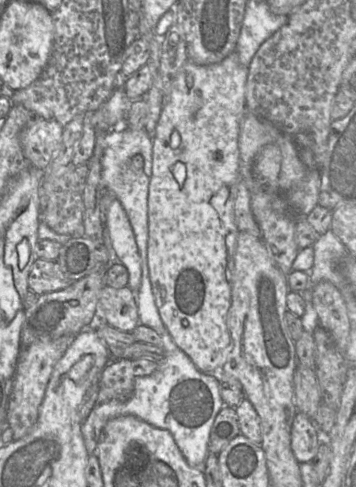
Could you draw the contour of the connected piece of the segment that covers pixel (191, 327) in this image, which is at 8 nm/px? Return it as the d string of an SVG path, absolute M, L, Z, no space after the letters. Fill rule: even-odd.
M236 51L216 64L197 65L191 61L187 61L175 79L169 97L165 99L165 104L153 134L152 173L148 187L148 274L156 307L168 333L177 347L204 373L213 373L221 370L231 344L226 316L231 305L232 273L238 236L234 217L234 201L237 184L242 180L239 173L238 137L242 118L247 112L245 96L247 77L248 67L240 63Z

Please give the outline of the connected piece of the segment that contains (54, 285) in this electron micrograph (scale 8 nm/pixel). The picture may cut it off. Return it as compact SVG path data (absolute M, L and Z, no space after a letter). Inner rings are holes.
M37 258L28 276L28 288L37 295L63 290L75 281L68 279L57 261Z

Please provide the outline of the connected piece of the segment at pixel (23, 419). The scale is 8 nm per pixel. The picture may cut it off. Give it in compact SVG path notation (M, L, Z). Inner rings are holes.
M64 335L49 342L34 342L21 350L16 372L10 382L10 395L6 410L6 425L12 429L14 441L28 434L36 423L54 366L64 355L73 338L73 335Z

